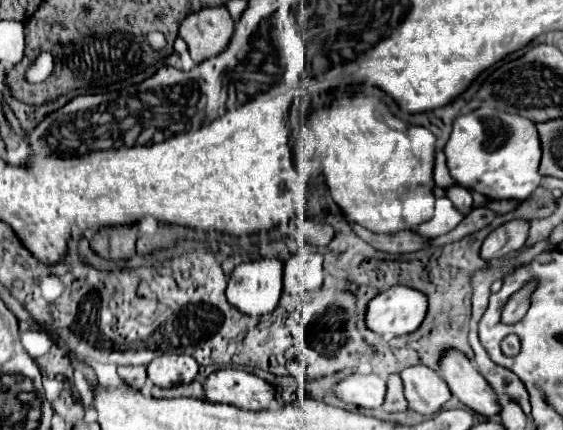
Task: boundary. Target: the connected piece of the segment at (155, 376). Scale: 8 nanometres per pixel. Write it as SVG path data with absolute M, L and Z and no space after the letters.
M161 355L147 367L149 379L159 387L191 383L199 373L199 365L191 355Z

